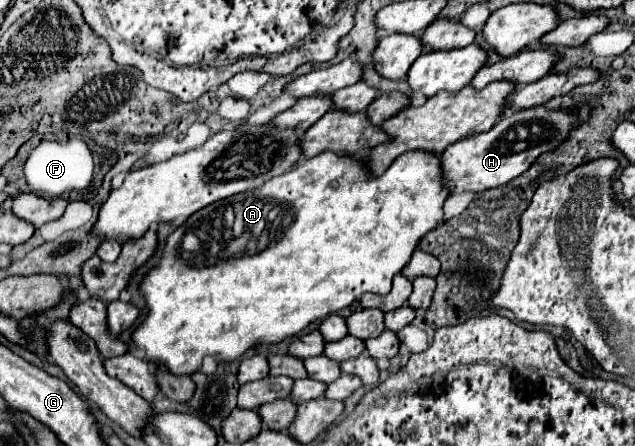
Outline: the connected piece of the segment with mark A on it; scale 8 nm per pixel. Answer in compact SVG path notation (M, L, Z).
M324 151L301 165L303 160L305 157L301 155L297 163L290 169L294 169L294 171L274 177L254 191L238 193L238 195L226 197L222 201L216 201L212 205L206 205L204 209L190 215L174 233L168 235L160 263L154 265L138 283L138 293L146 301L146 317L132 333L132 343L144 351L144 361L152 363L154 371L158 367L166 367L176 377L192 375L202 369L202 359L206 355L214 357L218 363L230 363L230 361L242 357L248 349L252 349L256 345L272 345L272 343L284 341L286 337L298 335L310 323L322 321L328 315L340 311L342 307L348 307L350 303L360 299L360 295L366 291L386 295L392 287L392 277L408 263L414 247L418 245L418 239L444 221L442 203L448 197L448 191L440 183L440 157L436 157L432 153L406 151L386 169L386 173L382 177L372 177L364 169L362 161L358 161L358 159L340 159L340 155L336 157L330 151Z

